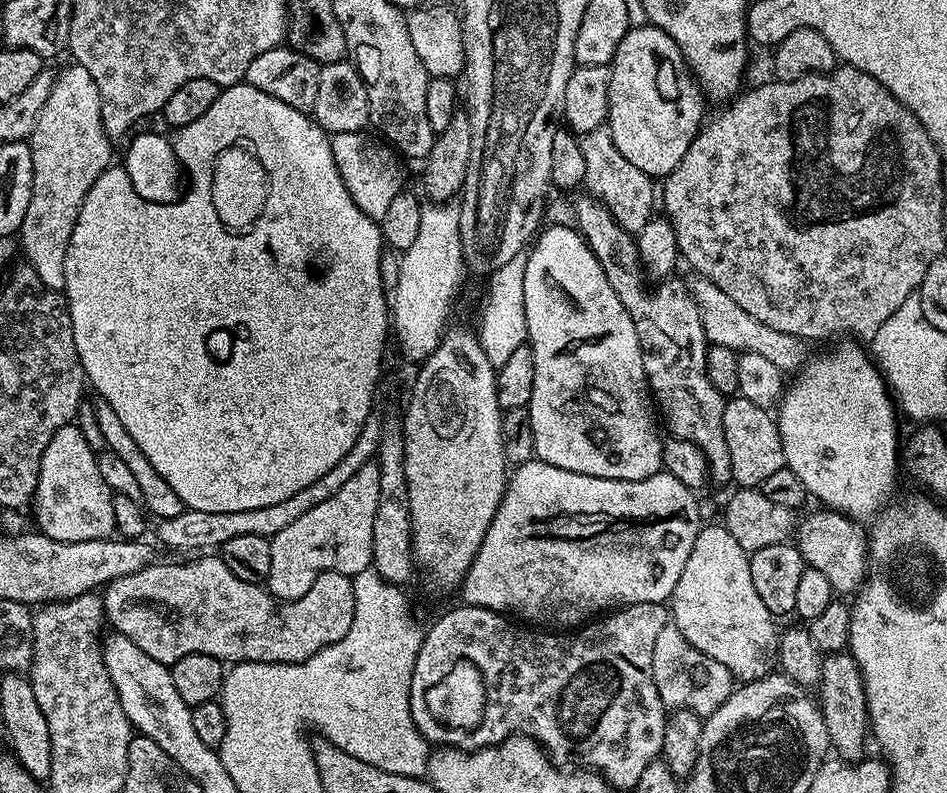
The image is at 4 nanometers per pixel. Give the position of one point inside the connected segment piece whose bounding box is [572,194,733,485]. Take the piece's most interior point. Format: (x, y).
(668, 323)

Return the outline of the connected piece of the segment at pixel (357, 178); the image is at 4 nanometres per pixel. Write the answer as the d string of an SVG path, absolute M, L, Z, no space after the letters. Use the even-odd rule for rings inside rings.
M365 131L335 134L331 137L332 153L343 184L350 191L355 204L368 217L379 222L391 205L391 200L404 190L404 172L400 168L401 161L394 160L391 149L386 146L381 149L368 135Z

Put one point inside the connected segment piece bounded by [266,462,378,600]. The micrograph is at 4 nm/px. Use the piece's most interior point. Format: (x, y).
(338, 534)

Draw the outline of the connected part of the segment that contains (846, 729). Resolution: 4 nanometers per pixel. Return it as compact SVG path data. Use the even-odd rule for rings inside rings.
M847 651L833 652L824 656L824 665L818 685L818 703L822 722L826 722L826 734L831 751L845 762L865 759L864 743L870 740L868 703L864 694L864 679L858 662Z

